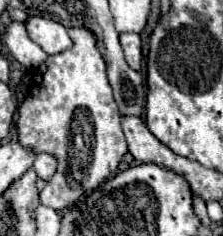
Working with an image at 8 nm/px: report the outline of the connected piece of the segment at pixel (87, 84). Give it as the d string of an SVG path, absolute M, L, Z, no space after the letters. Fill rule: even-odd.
M69 28L73 46L63 54L47 56L35 70L33 84L19 106L19 142L33 152L49 152L59 160L57 172L41 190L41 204L55 210L73 208L87 192L93 192L117 170L127 142L121 130L121 114L105 74L105 60L95 34L87 28Z

